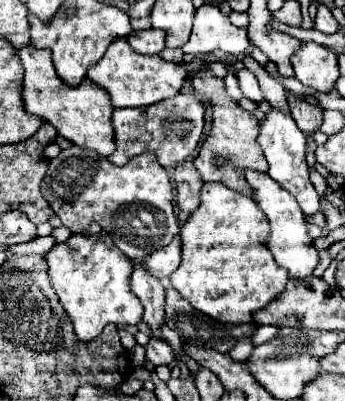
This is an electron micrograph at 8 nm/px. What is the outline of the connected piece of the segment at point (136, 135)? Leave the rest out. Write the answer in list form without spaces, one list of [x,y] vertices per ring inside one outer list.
[[[177,94],[173,98],[161,100],[147,108],[121,108],[113,112],[113,130],[117,150],[107,158],[117,166],[127,164],[133,156],[143,152],[153,152],[161,166],[171,166],[183,162],[191,156],[203,134],[205,106],[191,94]]]

